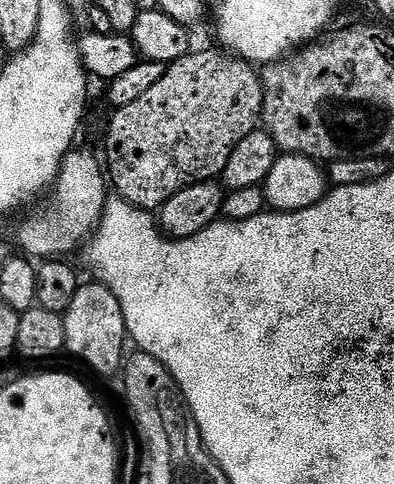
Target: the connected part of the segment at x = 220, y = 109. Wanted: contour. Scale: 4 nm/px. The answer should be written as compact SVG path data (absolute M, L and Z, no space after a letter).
M199 51L170 64L165 77L137 101L118 108L107 131L105 171L118 198L152 213L158 212L181 189L194 183L206 183L220 178L229 161L229 153L249 133L260 126L263 117L263 81L260 72L246 59L231 53Z

